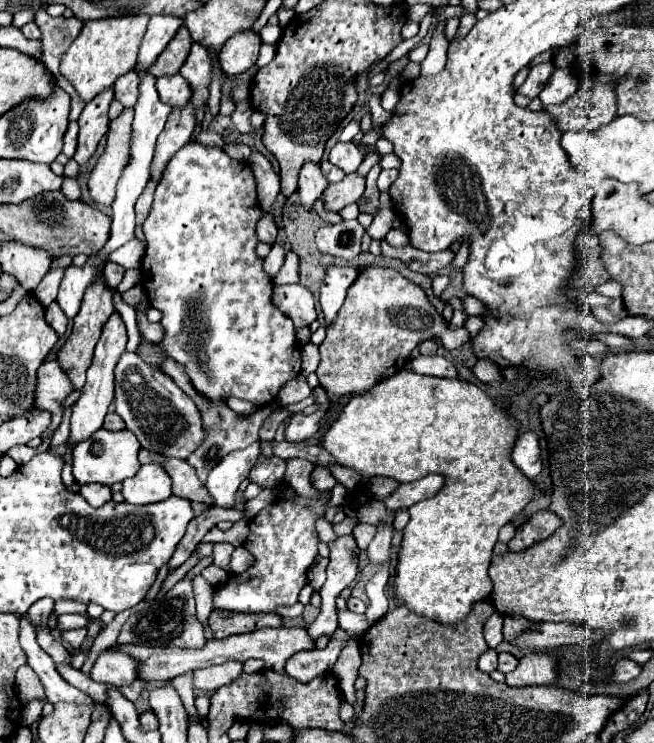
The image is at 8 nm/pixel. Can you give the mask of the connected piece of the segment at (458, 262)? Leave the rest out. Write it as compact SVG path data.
M464 241L461 244L460 249L456 253L454 260L452 262L453 266L456 269L460 270L465 266L469 256L469 246L470 243L468 241Z

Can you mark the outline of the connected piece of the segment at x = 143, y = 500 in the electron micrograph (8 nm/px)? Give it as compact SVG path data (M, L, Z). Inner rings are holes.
M143 465L133 479L125 479L121 493L133 505L159 503L171 497L171 479L161 465Z

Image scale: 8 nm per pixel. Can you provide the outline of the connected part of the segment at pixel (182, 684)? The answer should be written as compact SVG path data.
M185 673L185 675L181 675L181 677L175 677L173 681L171 681L175 687L177 687L177 691L179 691L179 695L181 695L181 699L183 699L183 703L185 703L185 709L187 709L187 713L189 713L189 717L195 717L199 723L203 723L203 717L197 713L197 709L195 709L195 687L193 687L193 673Z

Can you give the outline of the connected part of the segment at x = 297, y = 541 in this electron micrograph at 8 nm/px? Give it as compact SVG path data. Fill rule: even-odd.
M293 493L289 499L273 501L251 519L245 547L255 555L255 563L239 579L229 577L225 585L217 587L213 605L237 613L275 613L279 605L297 603L299 591L307 585L307 571L317 557L319 535L315 521L325 515L327 505L329 493L321 493L319 499L305 499Z

